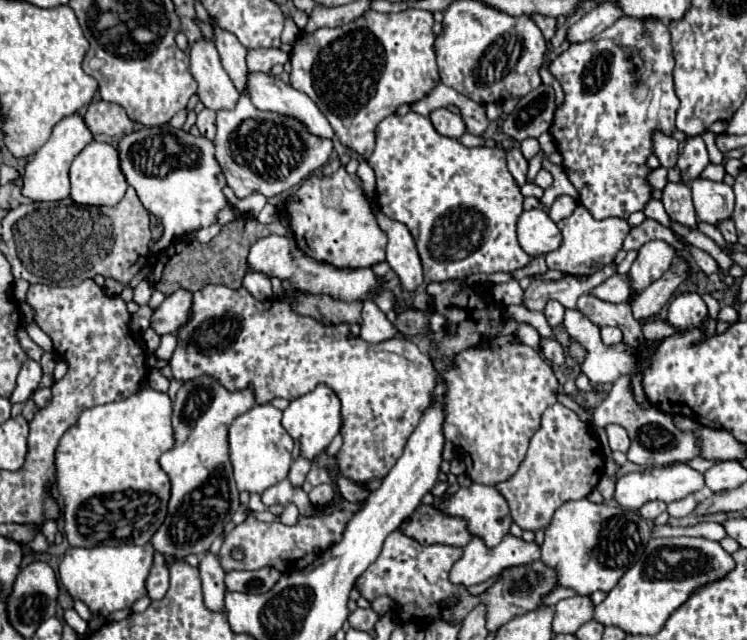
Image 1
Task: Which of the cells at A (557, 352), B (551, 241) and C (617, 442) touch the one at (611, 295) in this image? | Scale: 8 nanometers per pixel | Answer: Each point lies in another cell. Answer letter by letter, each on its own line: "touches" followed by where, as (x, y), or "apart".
A: apart
B: apart
C: apart

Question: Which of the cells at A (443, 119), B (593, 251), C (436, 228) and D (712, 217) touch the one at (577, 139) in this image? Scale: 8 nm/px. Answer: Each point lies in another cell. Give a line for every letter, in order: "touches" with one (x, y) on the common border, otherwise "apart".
A: apart
B: touches (599, 218)
C: apart
D: apart

